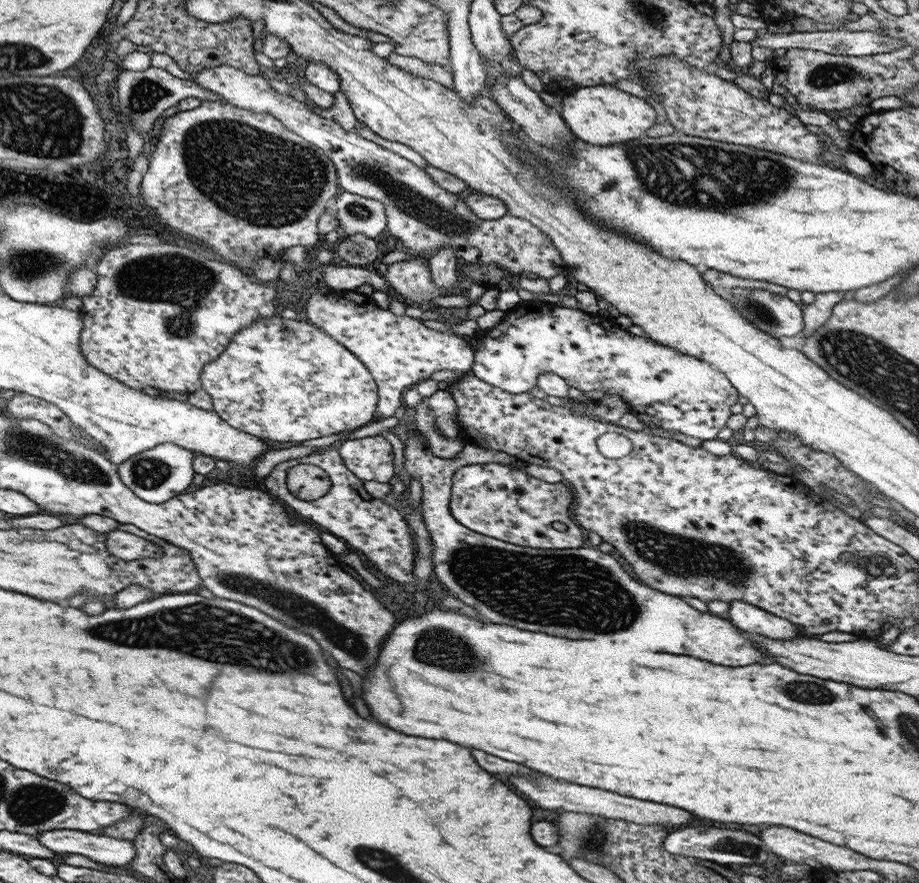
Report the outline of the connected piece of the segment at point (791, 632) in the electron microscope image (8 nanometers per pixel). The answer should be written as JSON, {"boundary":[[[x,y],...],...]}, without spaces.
{"boundary":[[[741,600],[730,602],[724,617],[747,634],[761,634],[771,640],[793,640],[801,635],[791,622]]]}

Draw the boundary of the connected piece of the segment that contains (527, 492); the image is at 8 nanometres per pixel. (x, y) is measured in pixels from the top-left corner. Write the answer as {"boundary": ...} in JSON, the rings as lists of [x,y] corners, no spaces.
{"boundary":[[[467,464],[453,472],[448,510],[461,526],[497,540],[533,549],[583,546],[584,531],[570,519],[573,492],[564,482],[547,483],[509,465]]]}

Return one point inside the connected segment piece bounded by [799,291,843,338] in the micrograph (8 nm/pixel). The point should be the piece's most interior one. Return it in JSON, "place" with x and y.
{"place":[814,314]}

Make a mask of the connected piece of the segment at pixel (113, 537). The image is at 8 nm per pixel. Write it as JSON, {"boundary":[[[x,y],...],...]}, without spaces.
{"boundary":[[[118,529],[109,531],[105,537],[105,548],[119,560],[159,557],[163,550],[143,538]]]}

